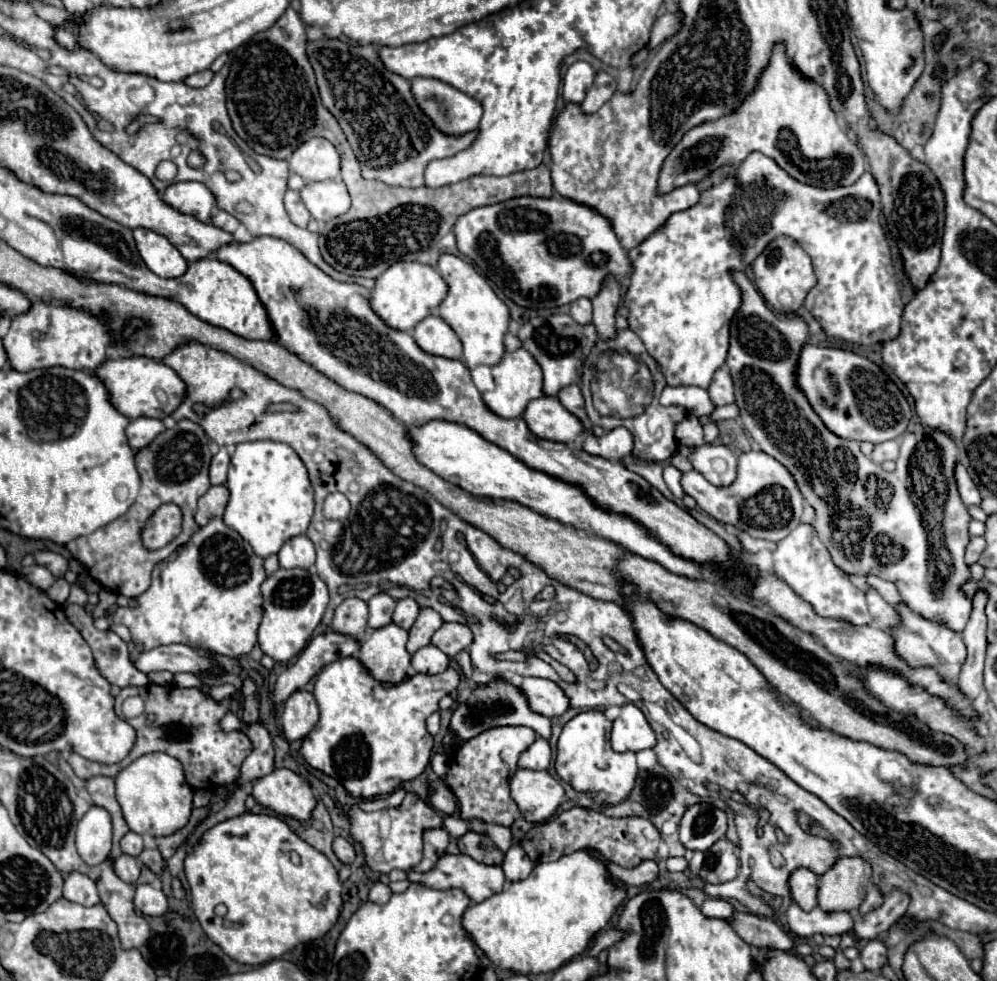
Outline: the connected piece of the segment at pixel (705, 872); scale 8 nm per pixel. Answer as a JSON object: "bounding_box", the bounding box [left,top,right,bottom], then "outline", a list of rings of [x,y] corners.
{"bounding_box":[701,839,739,883],"outline":[[[719,839],[709,851],[705,851],[705,863],[701,869],[701,877],[707,883],[725,883],[735,879],[739,873],[739,857],[735,855],[735,845],[729,839]]]}

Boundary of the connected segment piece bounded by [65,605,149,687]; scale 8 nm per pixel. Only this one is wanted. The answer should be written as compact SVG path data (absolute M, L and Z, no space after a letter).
M69 605L65 609L67 619L81 631L83 639L93 649L93 657L101 675L119 687L143 687L147 685L147 675L137 671L129 659L127 643L113 631L97 631L93 617L81 605Z

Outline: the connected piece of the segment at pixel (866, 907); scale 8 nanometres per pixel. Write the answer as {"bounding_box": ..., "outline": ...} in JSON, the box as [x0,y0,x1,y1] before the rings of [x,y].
{"bounding_box":[859,885,883,915],"outline":[[[875,885],[869,887],[869,891],[867,891],[867,895],[865,895],[865,901],[859,905],[859,913],[865,915],[865,913],[877,909],[877,907],[881,905],[881,901],[883,901],[883,893],[881,893]]]}

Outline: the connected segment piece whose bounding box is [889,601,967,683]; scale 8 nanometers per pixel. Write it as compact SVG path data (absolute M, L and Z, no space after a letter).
M899 601L893 605L897 609L897 615L899 615L899 623L895 627L889 629L889 635L893 637L893 645L895 645L895 653L913 669L917 667L931 667L939 673L939 677L943 681L949 681L953 683L959 675L959 667L963 665L965 657L967 657L967 649L965 649L965 643L961 641L961 635L939 625L939 623L933 623L933 621L927 621L923 619L921 615L913 613L907 603Z

